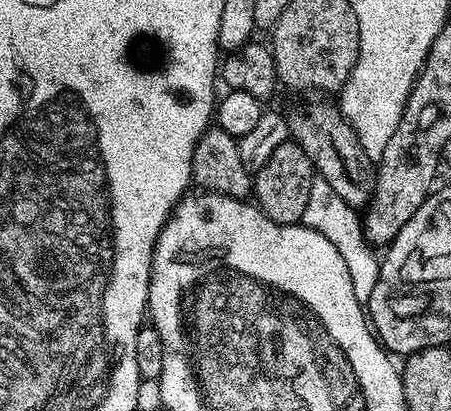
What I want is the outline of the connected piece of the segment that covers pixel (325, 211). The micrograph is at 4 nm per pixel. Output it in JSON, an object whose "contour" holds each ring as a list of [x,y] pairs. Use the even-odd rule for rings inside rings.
{"contour":[[[316,176],[313,188],[309,188],[309,201],[305,204],[302,225],[308,226],[313,232],[321,232],[321,236],[325,236],[325,240],[329,240],[333,248],[337,248],[341,260],[345,260],[345,268],[349,268],[349,280],[353,280],[353,296],[357,296],[359,302],[366,304],[369,296],[373,296],[373,287],[379,279],[381,258],[363,234],[363,219],[360,213],[345,204],[345,200],[341,200],[341,196],[333,192],[333,188],[325,179]]]}

